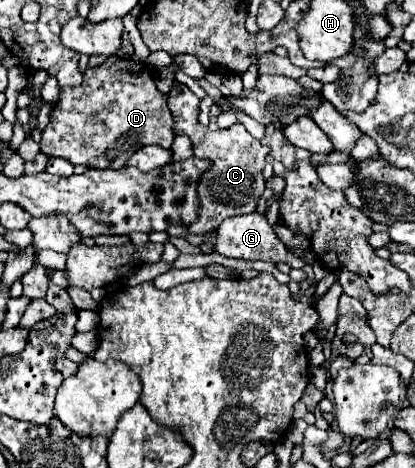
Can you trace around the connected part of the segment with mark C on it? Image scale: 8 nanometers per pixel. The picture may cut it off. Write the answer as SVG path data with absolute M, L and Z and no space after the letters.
M173 82L171 96L169 96L169 112L175 120L173 134L185 134L191 140L193 156L211 160L213 166L205 170L197 182L197 196L199 196L199 218L187 230L191 234L205 234L217 230L217 226L229 216L243 216L255 212L259 198L265 190L263 186L263 160L269 150L255 140L243 124L231 126L227 130L209 130L201 126L199 116L200 99L181 82Z

